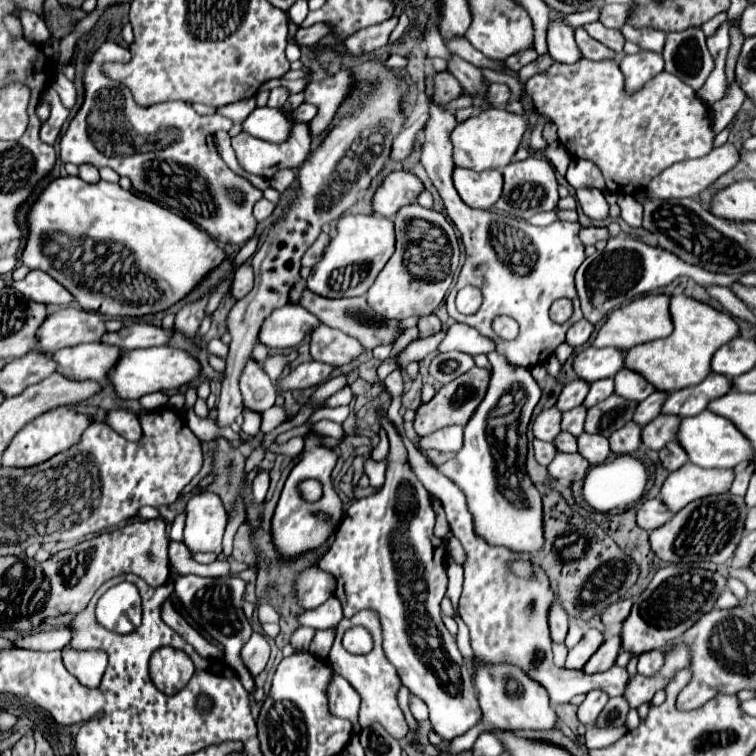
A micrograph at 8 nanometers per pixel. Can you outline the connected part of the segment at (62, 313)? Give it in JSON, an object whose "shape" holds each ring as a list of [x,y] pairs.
{"shape":[[[65,307],[49,315],[39,327],[39,349],[45,353],[55,353],[69,345],[99,341],[105,333],[105,321],[99,313]]]}

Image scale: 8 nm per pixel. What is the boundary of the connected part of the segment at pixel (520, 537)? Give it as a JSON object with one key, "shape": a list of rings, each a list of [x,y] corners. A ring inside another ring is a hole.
{"shape":[[[493,351],[487,353],[487,359],[493,367],[491,383],[483,403],[465,427],[465,445],[453,459],[443,465],[435,465],[435,469],[439,469],[439,473],[449,477],[463,491],[467,509],[473,515],[477,537],[483,537],[489,545],[503,545],[513,553],[535,555],[543,549],[543,501],[525,471],[525,455],[527,425],[541,397],[541,389],[529,369],[513,367]],[[509,475],[517,477],[519,487],[527,495],[527,505],[509,503],[501,495],[499,485],[507,483]]]}

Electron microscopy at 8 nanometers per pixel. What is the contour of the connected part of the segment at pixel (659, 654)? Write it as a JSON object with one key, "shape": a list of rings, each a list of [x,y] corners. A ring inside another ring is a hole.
{"shape":[[[647,651],[647,653],[639,655],[637,671],[641,675],[645,675],[645,677],[653,677],[663,667],[663,661],[665,661],[665,653],[663,651]]]}

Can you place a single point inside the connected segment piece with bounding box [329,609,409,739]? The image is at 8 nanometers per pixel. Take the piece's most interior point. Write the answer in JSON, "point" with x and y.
{"point":[374,678]}

